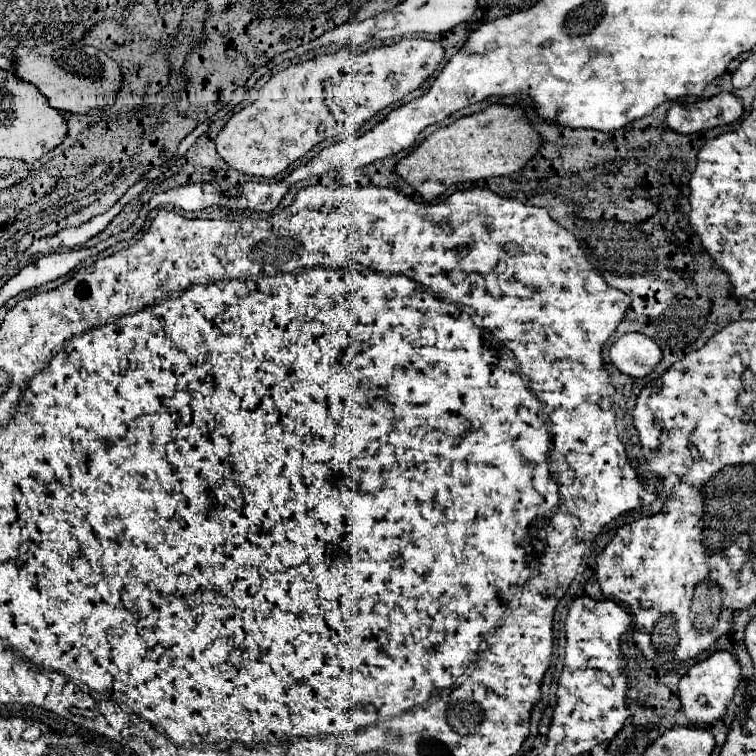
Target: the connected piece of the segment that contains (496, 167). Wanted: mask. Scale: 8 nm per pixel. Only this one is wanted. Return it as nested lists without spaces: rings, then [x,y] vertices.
[[[490,105],[488,109],[462,117],[450,127],[442,127],[426,137],[410,155],[398,161],[396,173],[426,201],[432,201],[454,183],[480,181],[516,173],[534,157],[538,147],[540,135],[528,125],[520,109]]]

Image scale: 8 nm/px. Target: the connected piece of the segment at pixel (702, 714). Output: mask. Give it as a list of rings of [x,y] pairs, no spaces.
[[[718,651],[704,661],[696,663],[682,679],[680,679],[680,701],[682,701],[682,713],[688,717],[688,721],[696,725],[712,725],[716,721],[722,721],[726,717],[726,711],[734,699],[734,693],[740,683],[740,665],[736,655]]]

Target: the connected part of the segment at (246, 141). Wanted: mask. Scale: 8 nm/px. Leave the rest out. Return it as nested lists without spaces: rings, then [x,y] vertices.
[[[418,37],[366,53],[340,49],[334,55],[320,55],[312,61],[290,65],[270,77],[252,105],[230,117],[216,139],[218,155],[232,169],[250,177],[276,177],[282,171],[290,175],[322,149],[358,132],[358,127],[378,111],[418,89],[438,69],[440,61],[444,61],[442,45]]]

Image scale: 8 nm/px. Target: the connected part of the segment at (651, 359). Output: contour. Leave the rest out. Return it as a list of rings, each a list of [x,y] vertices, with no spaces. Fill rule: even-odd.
[[[626,333],[612,345],[610,359],[622,373],[644,377],[658,365],[662,351],[650,337],[642,333]]]

